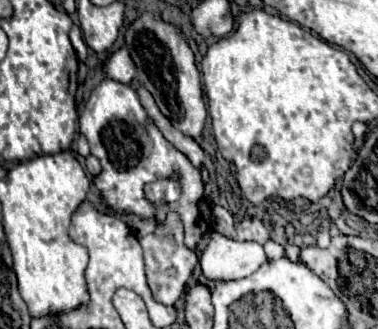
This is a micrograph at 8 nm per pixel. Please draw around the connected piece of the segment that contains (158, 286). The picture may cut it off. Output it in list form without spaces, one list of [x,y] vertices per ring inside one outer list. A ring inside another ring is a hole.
[[[168,212],[166,220],[158,224],[158,228],[152,234],[140,238],[140,244],[144,248],[146,276],[154,300],[166,306],[174,306],[176,300],[184,294],[188,282],[192,280],[192,270],[198,264],[198,256],[192,250],[188,250],[184,244],[184,228],[180,216],[176,212]]]

